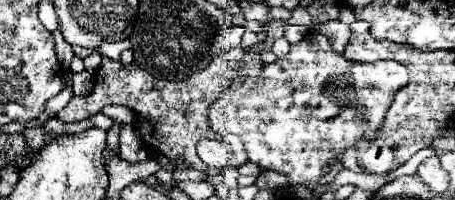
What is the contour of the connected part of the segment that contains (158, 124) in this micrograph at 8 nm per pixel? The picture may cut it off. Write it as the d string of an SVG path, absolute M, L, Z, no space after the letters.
M101 57L101 65L96 71L96 75L94 74L92 91L85 96L74 96L65 109L57 113L57 119L63 123L81 121L93 113L99 113L105 105L125 105L125 107L133 109L133 113L137 115L137 121L139 121L137 129L139 129L145 145L157 149L159 153L163 153L169 159L173 159L173 157L185 159L191 169L199 169L209 175L215 175L219 169L205 165L199 159L195 145L199 139L215 135L207 123L209 105L215 99L207 99L207 89L211 87L209 95L215 93L213 87L219 83L217 75L221 73L219 69L223 67L223 61L225 59L221 59L221 57L215 59L205 71L193 73L185 81L157 81L157 79L149 77L149 73L145 73L143 69L137 69L135 65L121 69L119 61L109 59L109 57Z

